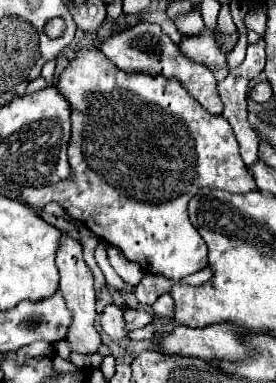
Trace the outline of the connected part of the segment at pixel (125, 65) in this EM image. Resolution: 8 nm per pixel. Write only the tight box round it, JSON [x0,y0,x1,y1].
[99,22,223,116]

